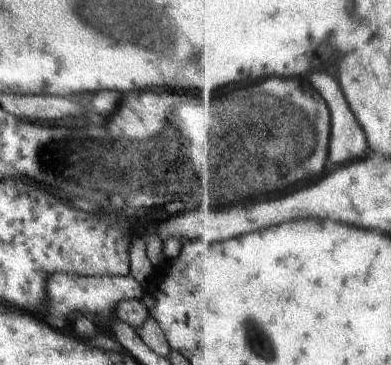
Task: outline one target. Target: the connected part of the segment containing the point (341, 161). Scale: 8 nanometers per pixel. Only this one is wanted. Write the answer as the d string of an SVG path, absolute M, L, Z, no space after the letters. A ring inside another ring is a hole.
M316 72L310 76L310 80L322 92L333 111L330 159L334 162L334 168L362 158L368 152L370 144L340 82L326 72Z

